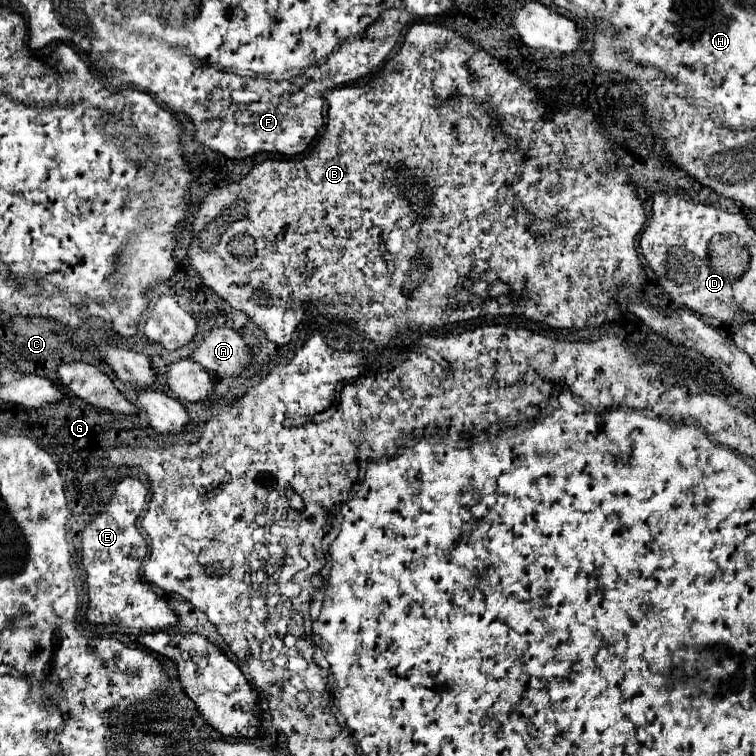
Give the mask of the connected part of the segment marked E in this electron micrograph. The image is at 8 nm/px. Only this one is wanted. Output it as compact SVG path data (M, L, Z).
M124 478L116 484L112 500L82 532L82 564L90 584L90 602L86 618L90 624L122 624L142 632L160 632L178 624L176 612L160 598L140 574L146 556L146 540L138 536L136 520L144 510L146 486L138 478Z

